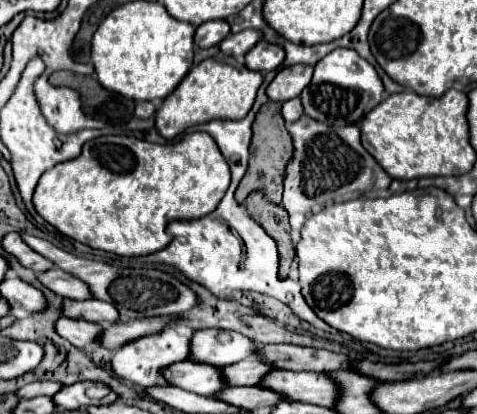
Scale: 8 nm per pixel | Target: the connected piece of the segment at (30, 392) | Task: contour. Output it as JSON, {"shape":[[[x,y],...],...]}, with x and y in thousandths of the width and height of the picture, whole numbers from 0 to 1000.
{"shape":[[[63,923],[50,937],[42,937],[34,947],[34,957],[42,961],[75,961],[75,957],[113,957],[122,942],[130,937],[130,928],[122,923]]]}

